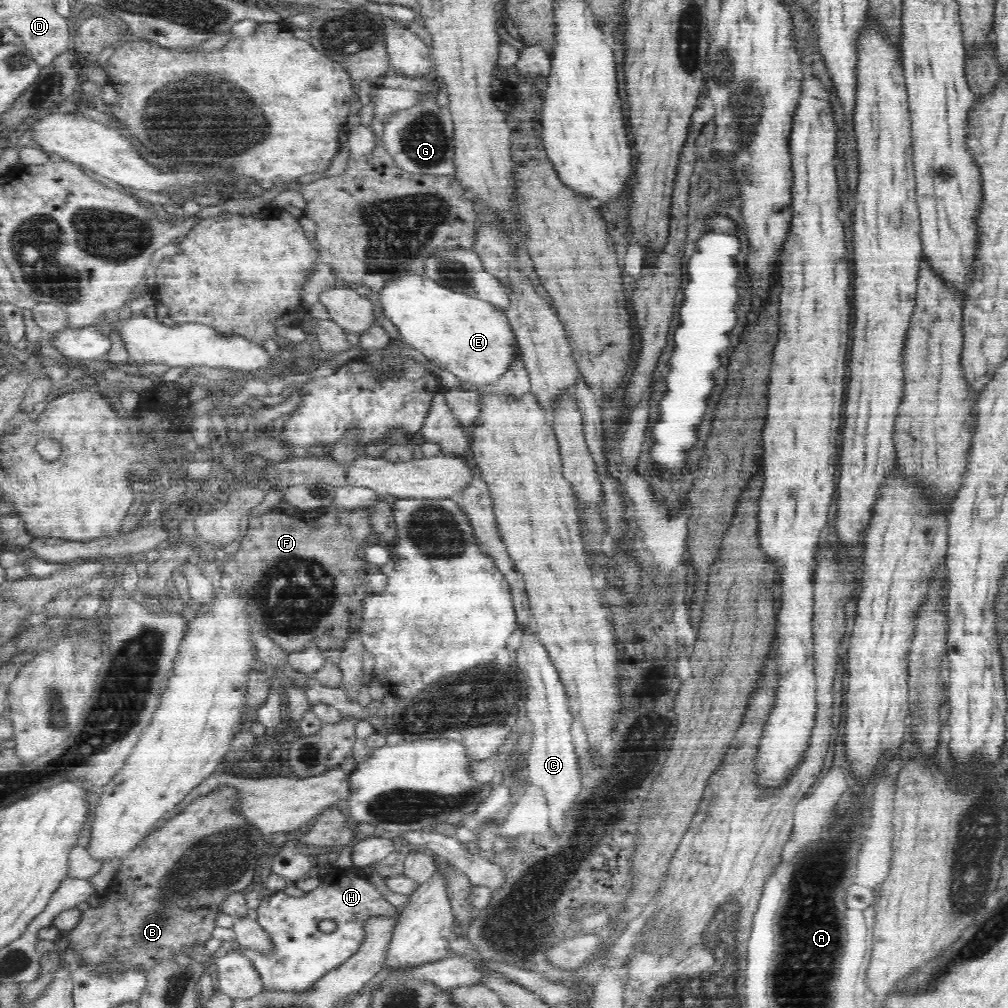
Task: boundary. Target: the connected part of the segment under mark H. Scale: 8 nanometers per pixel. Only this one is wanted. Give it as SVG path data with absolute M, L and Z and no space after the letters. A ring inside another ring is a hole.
M335 866L330 873L322 877L318 887L301 898L287 896L283 891L261 898L254 913L257 916L257 923L264 929L264 934L268 937L268 945L265 948L243 948L241 946L239 952L250 961L254 970L258 972L264 993L300 995L300 998L311 994L315 990L316 984L324 975L328 974L328 971L340 966L344 960L358 950L358 946L362 942L362 934L364 934L362 924L368 916L389 914L396 918L399 914L398 908L387 902L370 884L370 881L366 879L366 874L360 868L356 869L355 873L352 871L349 875L344 875L337 871L337 866ZM322 920L332 920L336 924L336 928L332 932L322 932L318 927Z

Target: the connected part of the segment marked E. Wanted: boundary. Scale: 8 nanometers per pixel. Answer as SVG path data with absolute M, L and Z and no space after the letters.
M418 273L397 274L380 286L375 293L382 312L397 328L406 345L419 350L441 369L448 370L459 380L472 382L479 388L490 386L500 378L510 362L510 342L513 330L504 315L498 315L494 305L459 289L451 289Z

